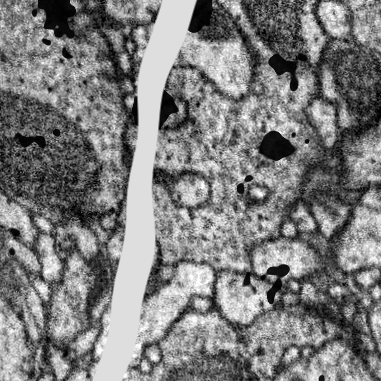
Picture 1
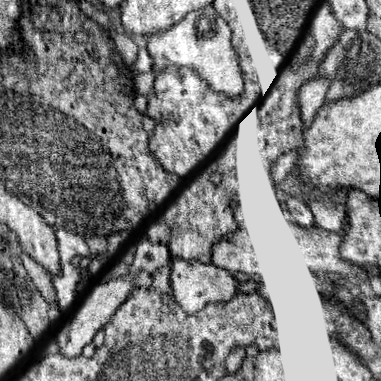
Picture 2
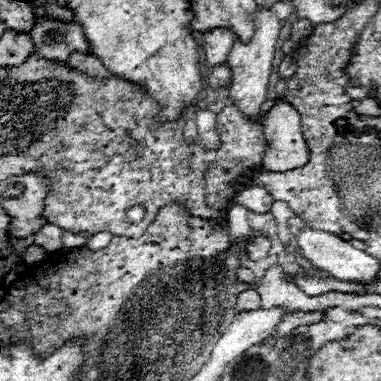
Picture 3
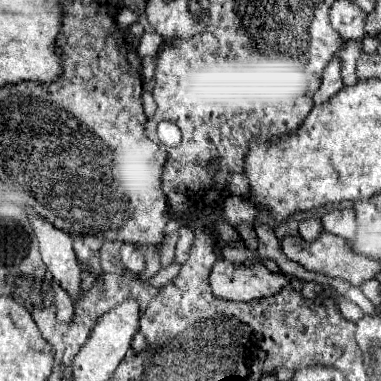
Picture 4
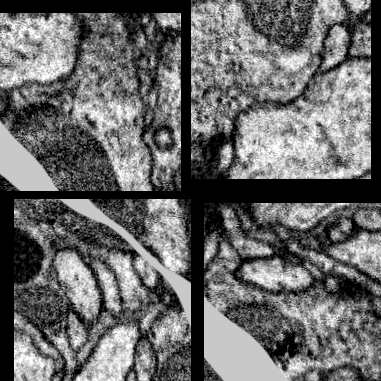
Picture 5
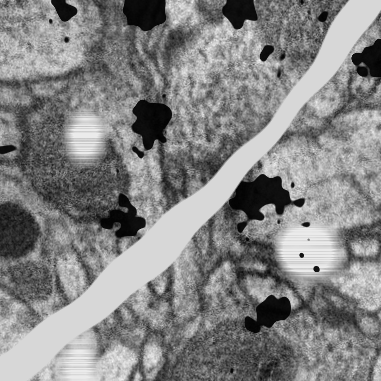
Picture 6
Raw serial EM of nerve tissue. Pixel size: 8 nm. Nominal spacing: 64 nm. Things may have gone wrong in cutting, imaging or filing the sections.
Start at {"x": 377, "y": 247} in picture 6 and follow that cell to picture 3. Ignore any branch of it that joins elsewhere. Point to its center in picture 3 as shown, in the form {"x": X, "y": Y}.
{"x": 217, "y": 43}

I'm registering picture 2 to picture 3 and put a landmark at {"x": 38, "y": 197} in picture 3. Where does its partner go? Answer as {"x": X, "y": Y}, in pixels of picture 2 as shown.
{"x": 194, "y": 49}

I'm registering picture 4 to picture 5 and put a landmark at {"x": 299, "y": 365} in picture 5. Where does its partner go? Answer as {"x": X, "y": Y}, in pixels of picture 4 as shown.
{"x": 271, "y": 370}

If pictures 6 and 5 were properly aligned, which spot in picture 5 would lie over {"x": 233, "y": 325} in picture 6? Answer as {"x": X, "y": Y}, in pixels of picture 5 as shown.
{"x": 244, "y": 304}

